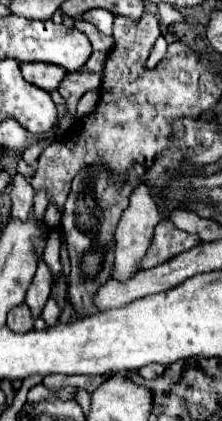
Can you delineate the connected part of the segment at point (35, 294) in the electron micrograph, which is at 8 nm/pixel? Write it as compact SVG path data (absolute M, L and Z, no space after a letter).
M40 259L36 275L26 291L26 301L24 301L32 309L34 317L42 313L42 307L44 307L46 299L50 297L50 289L52 289L52 273L50 273L48 265L44 263L44 259Z

